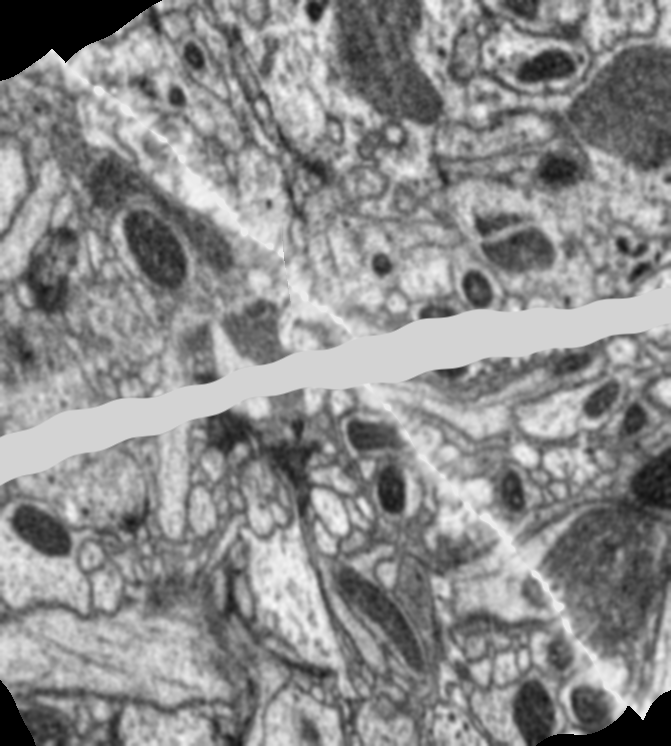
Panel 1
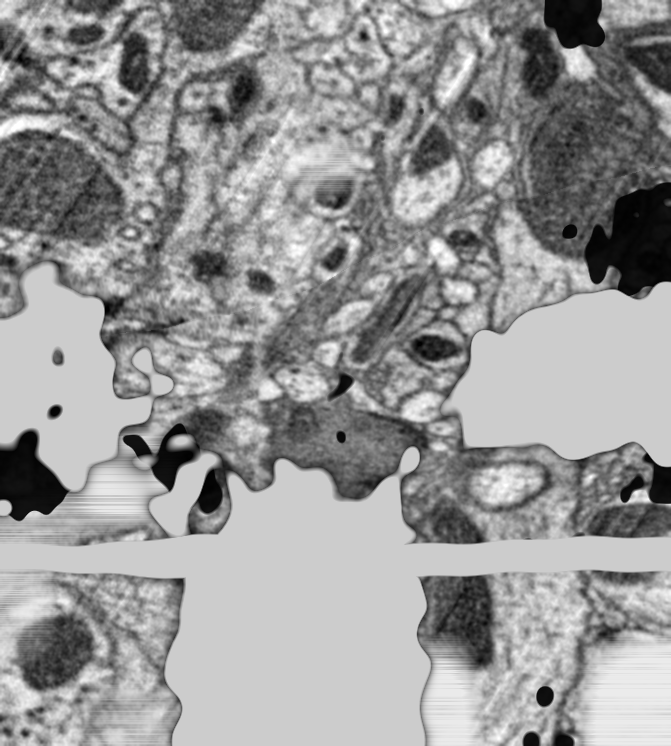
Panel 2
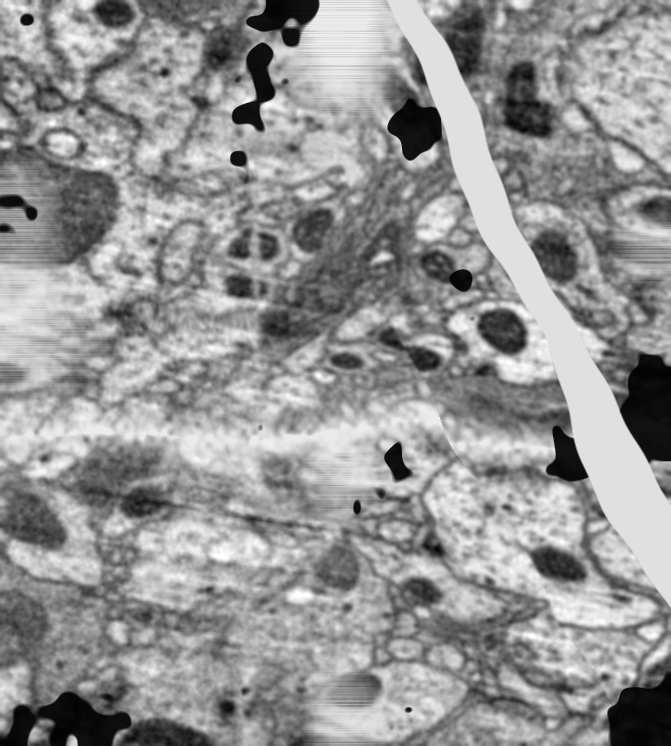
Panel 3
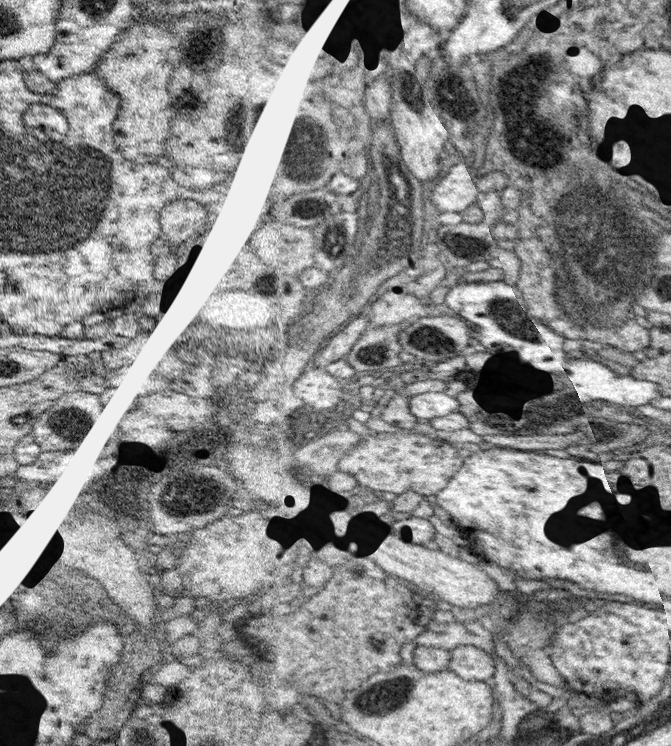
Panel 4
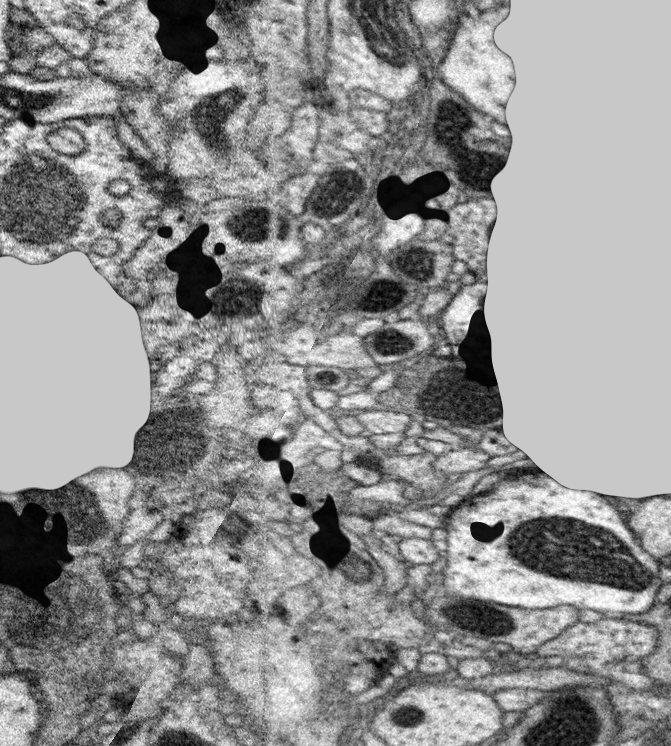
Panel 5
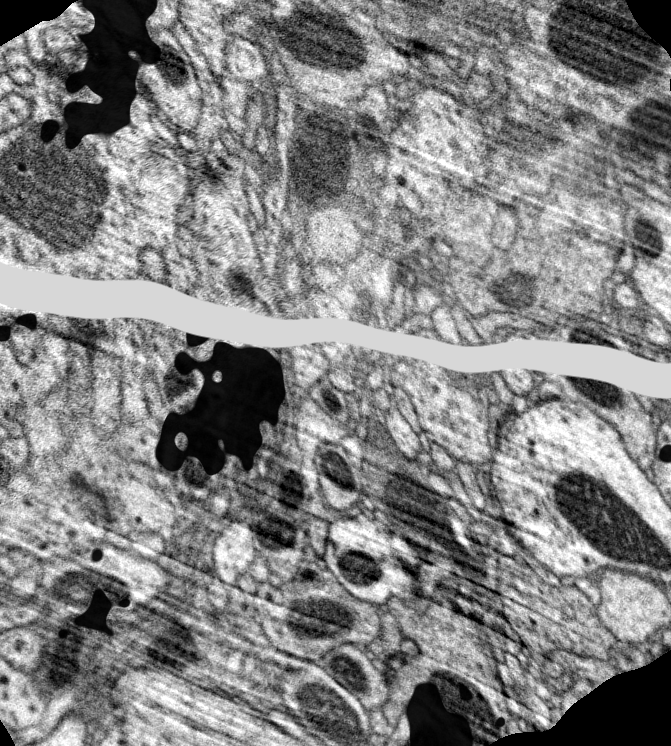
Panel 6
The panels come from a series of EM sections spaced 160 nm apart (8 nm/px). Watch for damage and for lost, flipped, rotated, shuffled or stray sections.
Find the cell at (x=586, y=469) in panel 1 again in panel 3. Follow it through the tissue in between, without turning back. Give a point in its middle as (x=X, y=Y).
(x=431, y=224)

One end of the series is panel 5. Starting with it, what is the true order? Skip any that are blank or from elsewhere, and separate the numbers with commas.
5, 6, 3, 4, 1, 2

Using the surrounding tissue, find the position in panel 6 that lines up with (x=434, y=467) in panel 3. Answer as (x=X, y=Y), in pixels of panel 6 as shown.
(x=482, y=446)

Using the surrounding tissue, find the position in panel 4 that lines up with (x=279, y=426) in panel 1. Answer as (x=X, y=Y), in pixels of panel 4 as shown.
(x=365, y=430)

